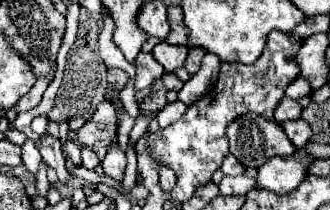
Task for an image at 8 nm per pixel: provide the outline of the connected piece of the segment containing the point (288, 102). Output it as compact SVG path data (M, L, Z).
M284 97L284 99L280 99L280 105L278 105L276 111L274 111L274 119L276 119L278 123L288 121L288 119L298 119L298 117L300 117L300 111L302 111L302 107L300 107L294 99Z

